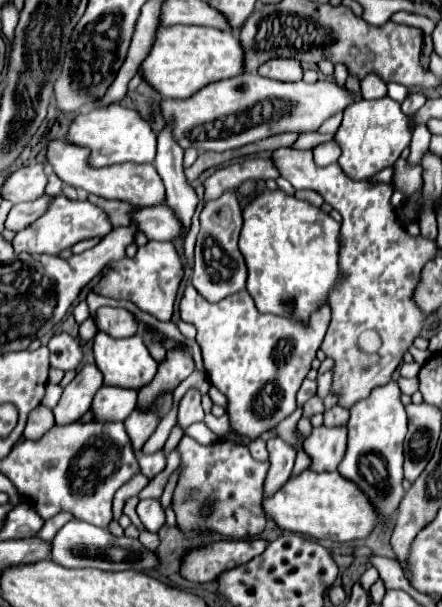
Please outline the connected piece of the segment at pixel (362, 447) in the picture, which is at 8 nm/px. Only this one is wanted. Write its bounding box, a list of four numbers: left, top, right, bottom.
[338,382,408,518]

